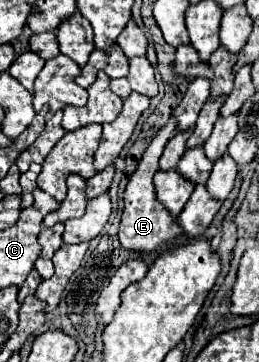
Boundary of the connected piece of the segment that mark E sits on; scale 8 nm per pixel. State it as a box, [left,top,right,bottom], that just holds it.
[120,119,182,253]

